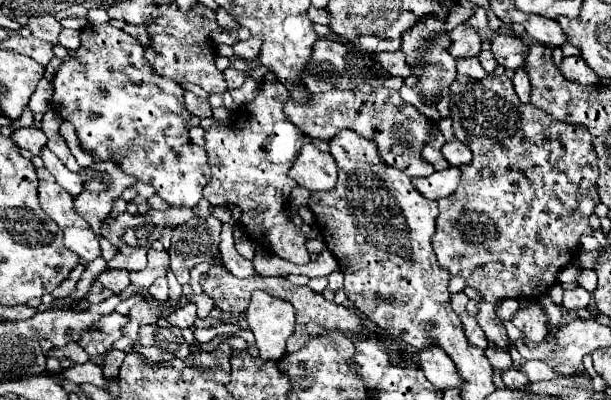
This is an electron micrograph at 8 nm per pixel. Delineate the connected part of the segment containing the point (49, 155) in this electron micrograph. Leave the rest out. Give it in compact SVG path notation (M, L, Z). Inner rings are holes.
M45 147L45 149L41 151L41 159L43 159L47 171L57 179L57 183L59 183L65 191L69 191L71 197L77 197L77 195L83 191L83 181L81 181L81 177L79 177L77 173L69 171L69 169L61 163L61 159L55 157L53 151L49 151L49 147Z

